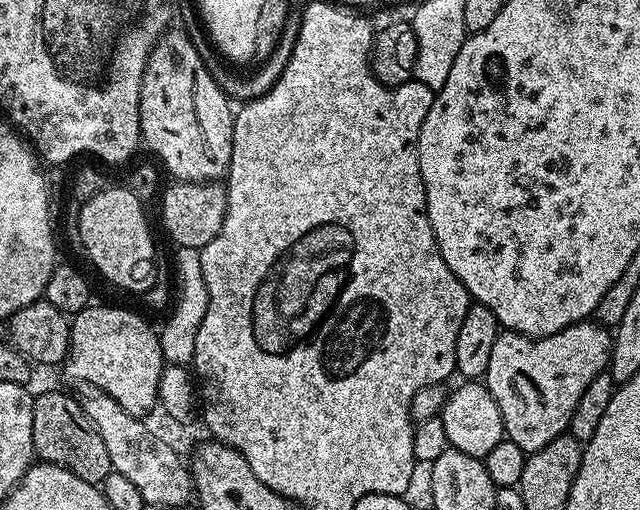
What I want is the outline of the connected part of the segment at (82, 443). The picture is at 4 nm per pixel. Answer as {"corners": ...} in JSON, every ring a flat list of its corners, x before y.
{"corners":[[43,393,33,403,33,447,40,462,65,467,85,479,85,483,102,486,103,480,113,471,108,448,98,429,83,410,80,402,67,393]]}

